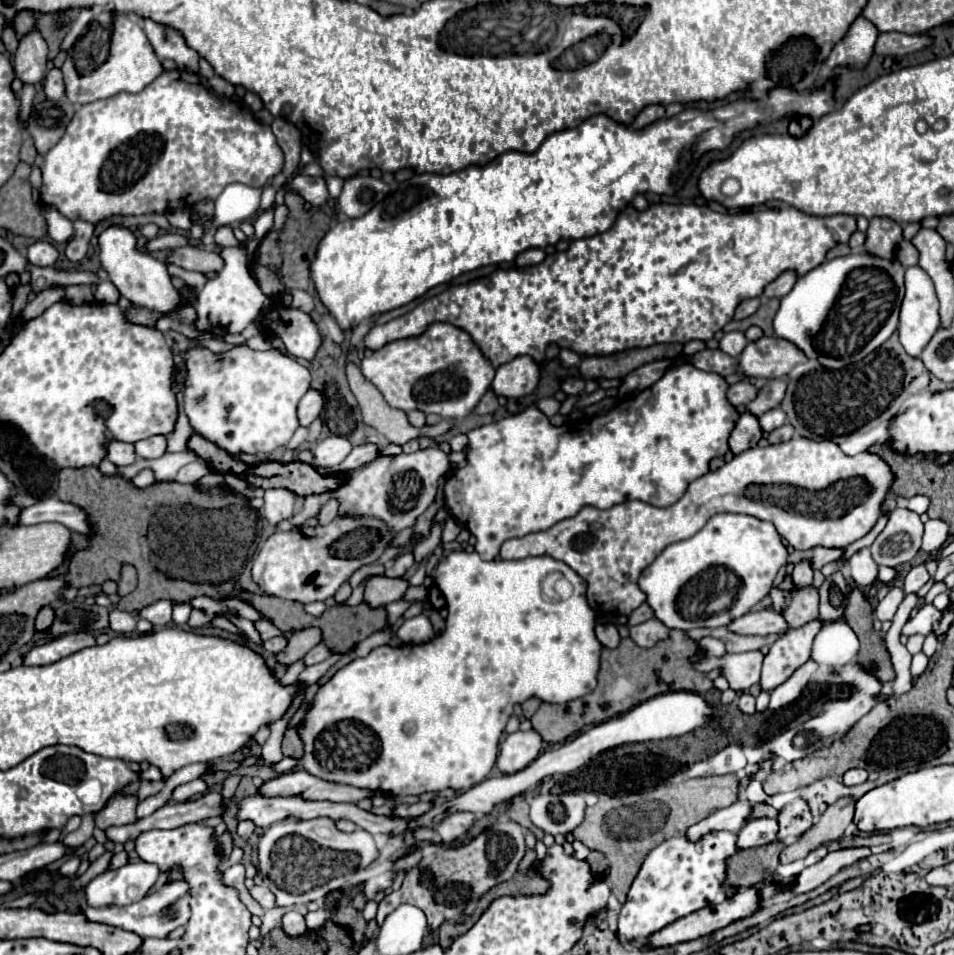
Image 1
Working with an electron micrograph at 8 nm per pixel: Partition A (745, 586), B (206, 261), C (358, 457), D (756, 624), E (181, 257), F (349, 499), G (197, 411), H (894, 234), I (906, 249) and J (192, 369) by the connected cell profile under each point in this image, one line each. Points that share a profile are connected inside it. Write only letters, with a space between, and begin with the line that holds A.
A
B E
C
D
F
G J
H
I

